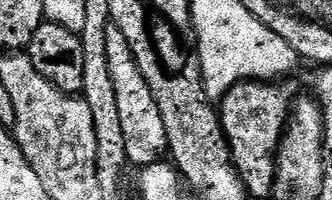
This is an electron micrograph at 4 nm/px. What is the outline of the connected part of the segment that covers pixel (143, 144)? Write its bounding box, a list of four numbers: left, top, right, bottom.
[106,24,169,168]

